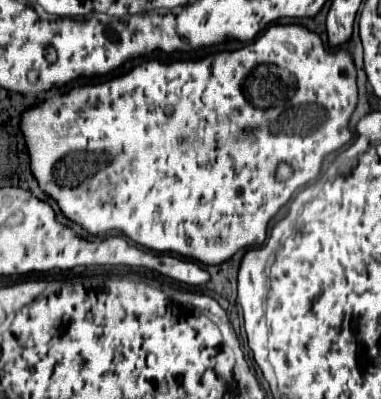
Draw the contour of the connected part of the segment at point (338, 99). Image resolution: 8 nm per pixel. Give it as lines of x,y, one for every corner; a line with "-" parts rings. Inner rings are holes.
289,23
289,25
271,25
263,35
255,39
255,43
249,43
243,49
217,51
215,55
207,55
203,59
187,59
187,61
169,59
165,63
159,57
147,59
135,65
131,71
117,75
113,79
107,79
103,83
75,85
73,89
69,89
69,93
67,91
55,93
53,97
25,109
21,113
19,129
27,143
29,165
31,165
31,173
35,181
39,183
45,195
57,201
61,213
69,221
77,223
81,229
85,229
91,235
119,231
145,249
151,249
157,253
177,253
177,255
195,259
203,265
221,265
223,261
231,259
239,249
261,245
267,239
269,221
287,205
291,195
297,189
305,187
309,181
315,181
321,173
325,157
329,153
335,153
337,149
341,149
355,137
355,133
349,129
349,119
357,107
357,99
359,99
357,69
355,69
351,53
343,49
337,49
337,51
327,49
319,33
307,29
305,25
-
279,163
291,165
293,175
287,179
279,179
277,177

